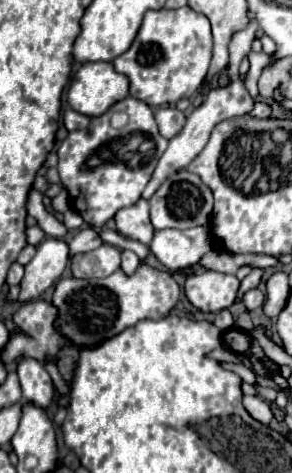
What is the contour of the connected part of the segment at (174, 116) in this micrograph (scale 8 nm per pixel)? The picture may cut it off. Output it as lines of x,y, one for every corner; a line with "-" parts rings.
159,107
155,111
155,119
159,125
159,133
165,139
175,137
185,127
185,113
179,111
177,107

